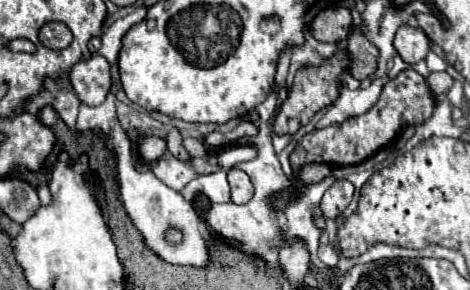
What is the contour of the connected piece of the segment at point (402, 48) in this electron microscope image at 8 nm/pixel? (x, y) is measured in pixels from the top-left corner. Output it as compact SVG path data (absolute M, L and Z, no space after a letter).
M404 25L396 33L394 47L406 63L414 65L426 57L426 53L430 51L430 41L422 29L414 29L410 25Z

